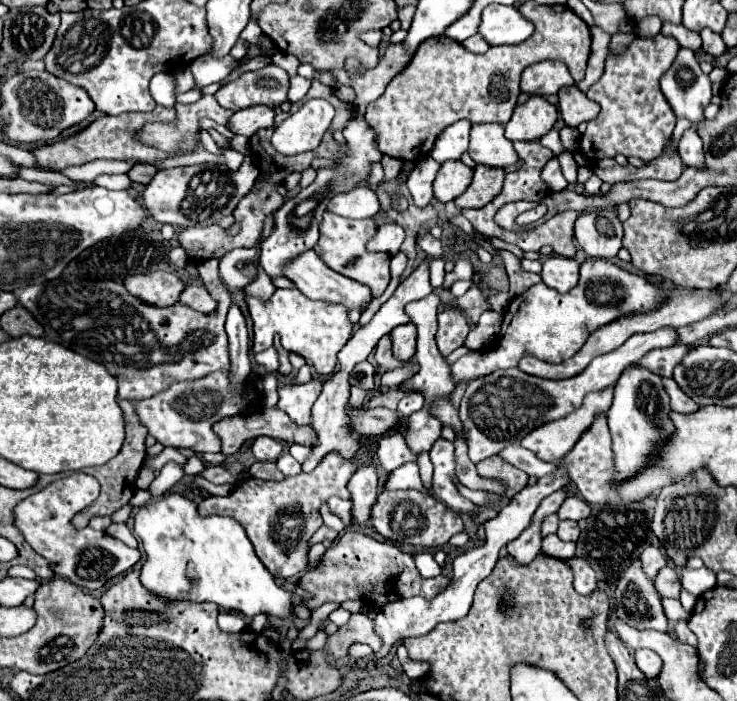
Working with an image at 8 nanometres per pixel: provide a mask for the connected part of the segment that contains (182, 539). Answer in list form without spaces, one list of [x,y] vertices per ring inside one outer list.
[[[169,494],[167,498],[153,500],[139,508],[139,512],[135,514],[135,532],[141,538],[143,548],[147,552],[147,562],[141,568],[139,580],[143,588],[147,588],[153,596],[163,598],[167,602],[177,602],[179,598],[191,602],[213,602],[219,608],[227,612],[239,612],[245,618],[267,614],[281,622],[295,622],[291,610],[293,608],[291,592],[275,584],[271,572],[263,566],[263,562],[259,562],[245,530],[233,518],[223,518],[223,516],[201,518],[197,514],[197,506],[191,500],[179,494]]]

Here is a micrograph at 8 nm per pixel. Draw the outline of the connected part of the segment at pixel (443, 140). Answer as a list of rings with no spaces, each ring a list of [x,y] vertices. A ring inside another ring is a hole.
[[[459,120],[451,126],[447,126],[439,138],[433,144],[431,156],[437,162],[445,162],[445,160],[457,160],[469,144],[469,130],[471,130],[471,122],[469,120]]]

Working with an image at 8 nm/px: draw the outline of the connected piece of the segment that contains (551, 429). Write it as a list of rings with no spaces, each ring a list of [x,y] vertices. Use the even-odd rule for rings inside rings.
[[[613,386],[611,390],[603,390],[603,394],[589,394],[575,414],[537,426],[521,440],[521,446],[545,462],[557,462],[567,450],[571,450],[571,446],[575,446],[579,434],[591,426],[591,418],[595,418],[599,410],[607,412],[607,406],[611,406],[611,394]]]

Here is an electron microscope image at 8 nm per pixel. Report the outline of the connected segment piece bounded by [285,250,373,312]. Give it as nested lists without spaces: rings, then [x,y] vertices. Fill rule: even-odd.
[[[309,250],[307,254],[301,254],[299,258],[295,258],[295,262],[291,262],[291,266],[287,266],[285,276],[293,280],[293,284],[311,300],[323,300],[323,302],[333,302],[333,304],[343,304],[347,310],[361,310],[365,312],[373,300],[371,290],[365,284],[359,284],[335,270],[331,270],[329,266],[323,264],[323,260]]]

